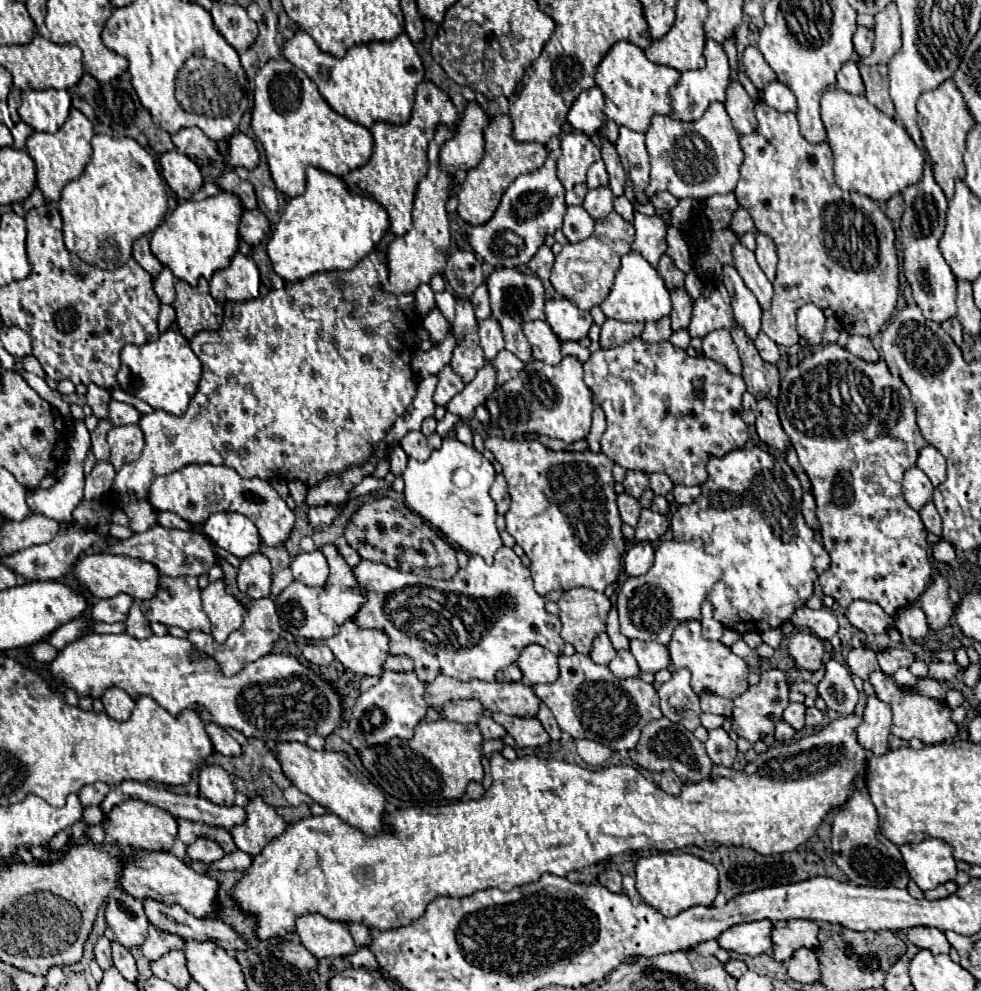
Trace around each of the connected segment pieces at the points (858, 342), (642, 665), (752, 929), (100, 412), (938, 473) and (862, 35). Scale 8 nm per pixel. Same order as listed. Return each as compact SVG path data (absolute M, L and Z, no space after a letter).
M851 335L851 337L847 339L847 345L845 345L845 347L847 347L855 357L859 357L859 359L863 359L863 361L867 361L867 363L879 361L879 353L875 351L875 347L873 347L873 343L871 343L869 337Z
M631 641L629 651L633 653L637 665L641 671L657 673L661 669L669 669L671 657L665 645L661 643L643 643L643 641Z
M763 919L763 921L747 921L747 923L739 923L733 925L731 929L723 931L717 941L719 947L723 947L725 951L735 951L741 955L761 955L761 953L769 953L771 949L771 921Z
M89 385L85 397L87 397L87 405L93 409L93 415L97 415L97 419L105 419L107 405L111 403L111 391L99 385Z
M927 445L919 451L917 467L931 479L931 483L935 487L945 481L945 459L939 455L939 451L935 447Z
M857 27L855 35L853 35L853 45L855 45L855 51L859 57L869 57L871 51L873 51L873 31L867 29L867 27Z

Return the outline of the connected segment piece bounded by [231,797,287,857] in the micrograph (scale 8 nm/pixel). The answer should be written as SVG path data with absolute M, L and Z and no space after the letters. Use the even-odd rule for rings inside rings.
M253 797L247 805L247 821L233 827L231 835L239 851L255 857L285 829L287 823L277 815L277 811L269 807L261 797Z

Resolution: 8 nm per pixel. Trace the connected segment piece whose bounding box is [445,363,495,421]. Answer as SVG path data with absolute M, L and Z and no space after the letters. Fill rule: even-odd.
M487 363L477 377L467 383L463 387L461 393L457 393L447 405L445 409L457 417L461 417L463 421L471 421L475 417L475 409L485 403L485 399L491 395L495 387L495 367L491 363Z

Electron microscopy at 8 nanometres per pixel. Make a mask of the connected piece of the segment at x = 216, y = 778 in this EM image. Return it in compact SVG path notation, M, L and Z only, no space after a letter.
M219 765L203 767L199 773L199 795L215 805L233 805L235 787L229 773L223 771Z

